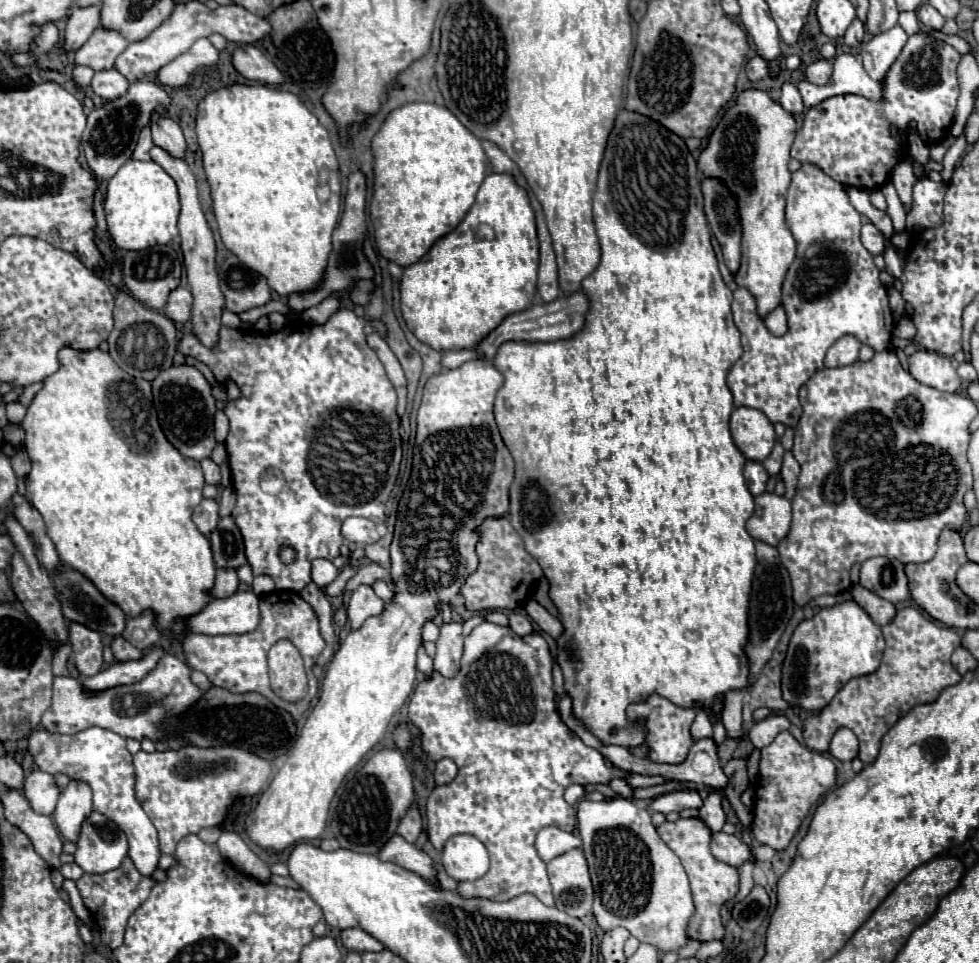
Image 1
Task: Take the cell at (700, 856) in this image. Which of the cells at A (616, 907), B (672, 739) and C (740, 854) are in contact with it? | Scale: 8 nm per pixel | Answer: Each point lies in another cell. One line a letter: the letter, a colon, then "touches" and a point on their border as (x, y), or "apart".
A: touches (686, 874)
B: apart
C: touches (717, 858)

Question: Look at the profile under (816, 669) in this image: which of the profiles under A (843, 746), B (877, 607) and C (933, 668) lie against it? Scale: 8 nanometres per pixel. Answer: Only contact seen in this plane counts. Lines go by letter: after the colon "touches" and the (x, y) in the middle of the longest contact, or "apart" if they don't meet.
A: apart
B: touches (866, 612)
C: touches (856, 676)

